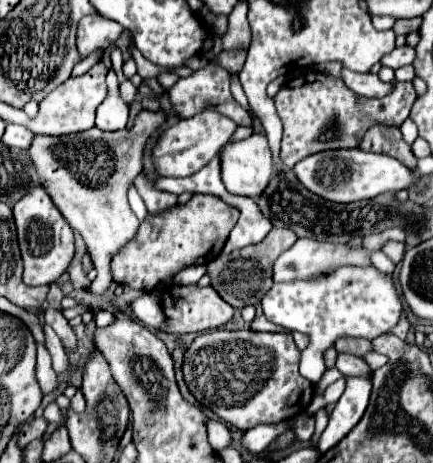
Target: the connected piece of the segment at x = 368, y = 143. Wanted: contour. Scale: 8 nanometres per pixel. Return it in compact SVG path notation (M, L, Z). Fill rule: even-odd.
M374 125L370 127L362 139L360 147L374 153L384 153L390 157L396 157L398 161L406 163L406 167L416 167L416 157L410 151L410 145L402 139L400 127L386 127L386 125Z

